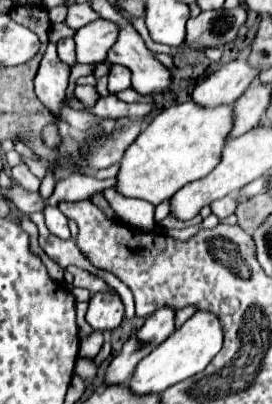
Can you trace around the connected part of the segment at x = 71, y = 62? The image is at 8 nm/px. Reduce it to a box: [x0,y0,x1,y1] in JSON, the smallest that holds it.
[57,38,77,68]

